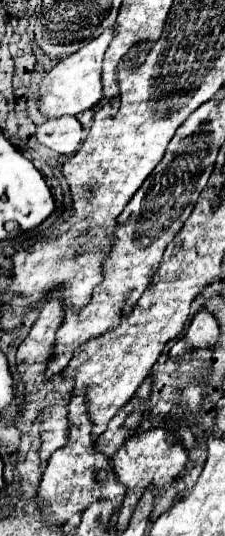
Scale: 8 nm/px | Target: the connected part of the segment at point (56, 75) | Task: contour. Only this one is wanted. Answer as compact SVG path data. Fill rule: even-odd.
M105 30L99 38L85 44L73 56L59 60L59 64L41 80L39 84L39 112L45 118L61 118L61 116L77 116L79 112L91 110L103 96L101 92L101 64L103 54L111 42L111 30Z

